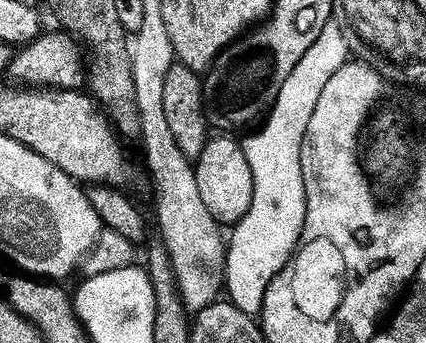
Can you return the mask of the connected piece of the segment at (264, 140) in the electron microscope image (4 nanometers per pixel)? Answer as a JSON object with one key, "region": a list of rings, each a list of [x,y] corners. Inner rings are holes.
{"region":[[[332,19],[325,27],[321,27],[321,35],[317,35],[313,47],[309,47],[309,51],[301,55],[297,67],[289,71],[289,79],[285,79],[285,83],[281,85],[275,104],[271,106],[265,120],[258,126],[260,129],[256,133],[249,134],[247,138],[242,138],[241,141],[249,169],[252,171],[253,195],[244,217],[233,225],[230,230],[232,233],[231,235],[229,233],[229,240],[226,242],[225,272],[227,271],[228,293],[226,296],[231,304],[252,315],[262,310],[263,296],[269,283],[287,266],[288,259],[299,244],[305,219],[305,187],[301,175],[303,136],[309,127],[309,115],[313,115],[313,107],[317,107],[317,99],[321,99],[321,91],[325,91],[325,83],[329,83],[335,72],[349,60],[347,37],[337,21]]]}

